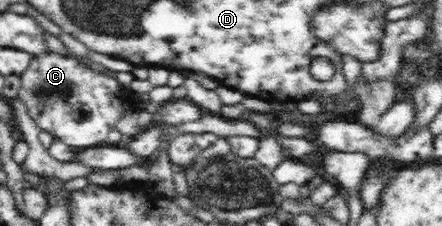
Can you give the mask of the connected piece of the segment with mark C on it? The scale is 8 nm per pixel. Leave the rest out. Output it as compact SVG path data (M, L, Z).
M48 52L47 54L41 54L38 57L33 57L30 65L26 68L26 71L21 73L21 85L22 87L20 87L19 90L20 98L26 102L26 108L28 109L30 118L34 121L34 123L36 123L39 130L48 131L54 138L59 138L62 142L66 143L66 145L71 145L74 149L107 145L108 135L115 129L116 121L120 118L121 106L123 103L128 103L122 101L122 90L124 87L119 84L118 80L114 79L114 77L108 77L108 74L105 74L104 72L92 70L74 57L61 56L60 54L54 52Z

